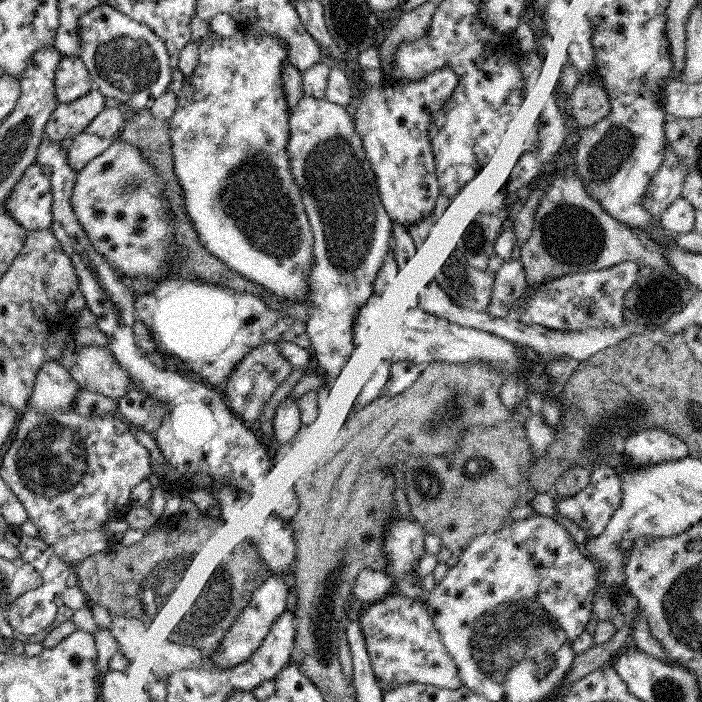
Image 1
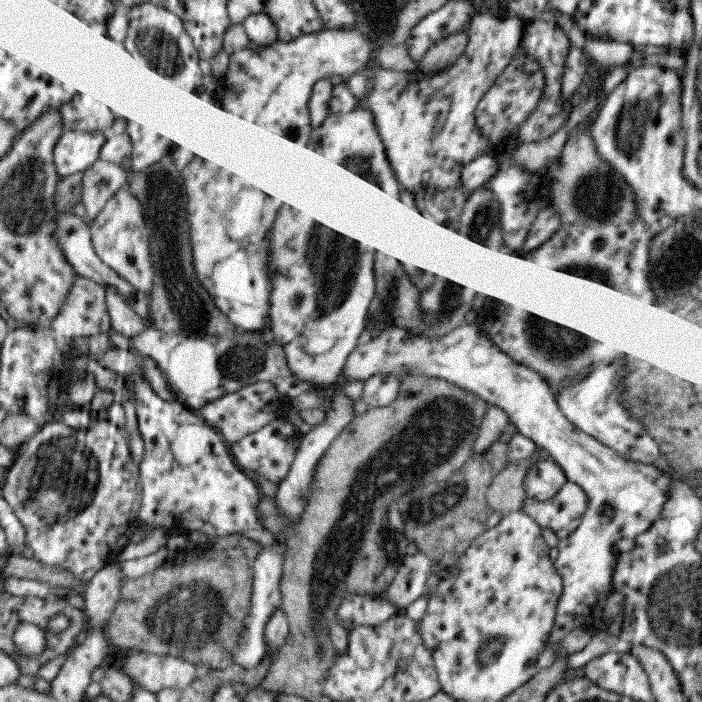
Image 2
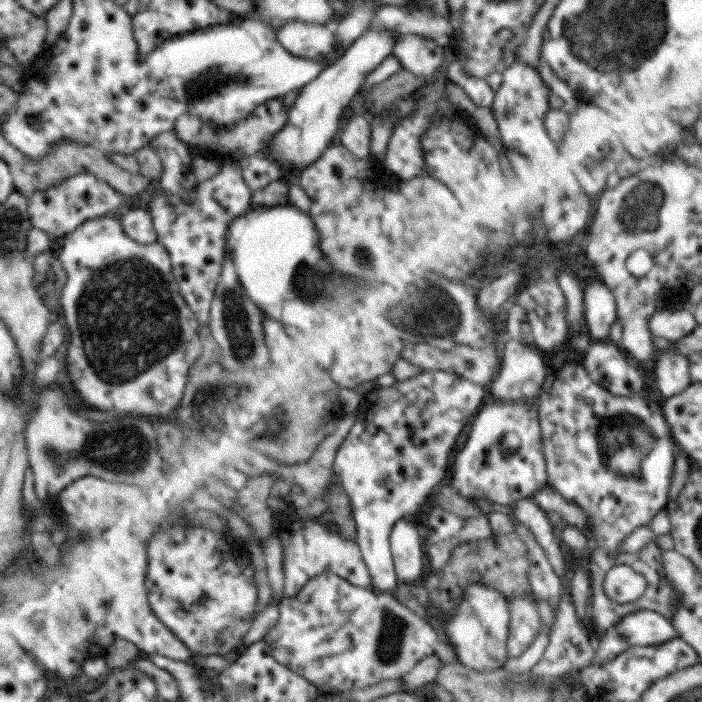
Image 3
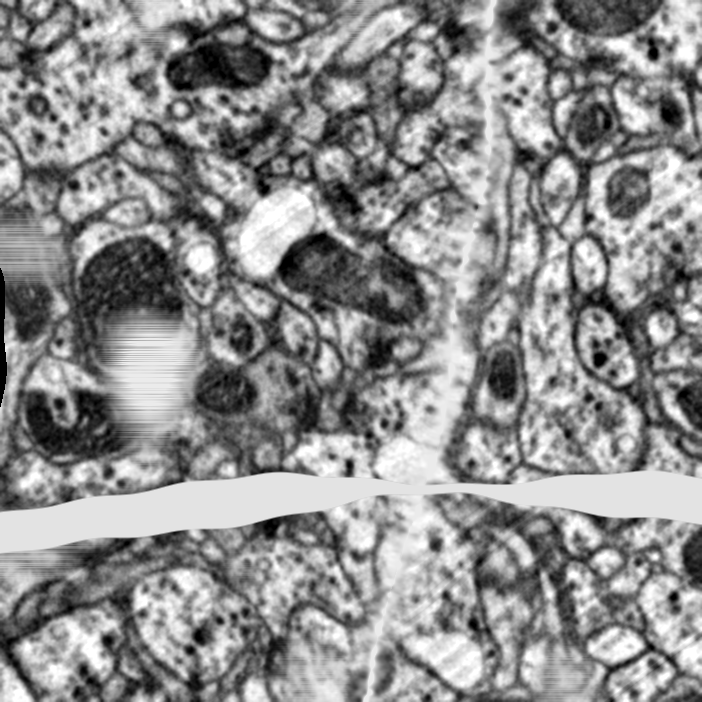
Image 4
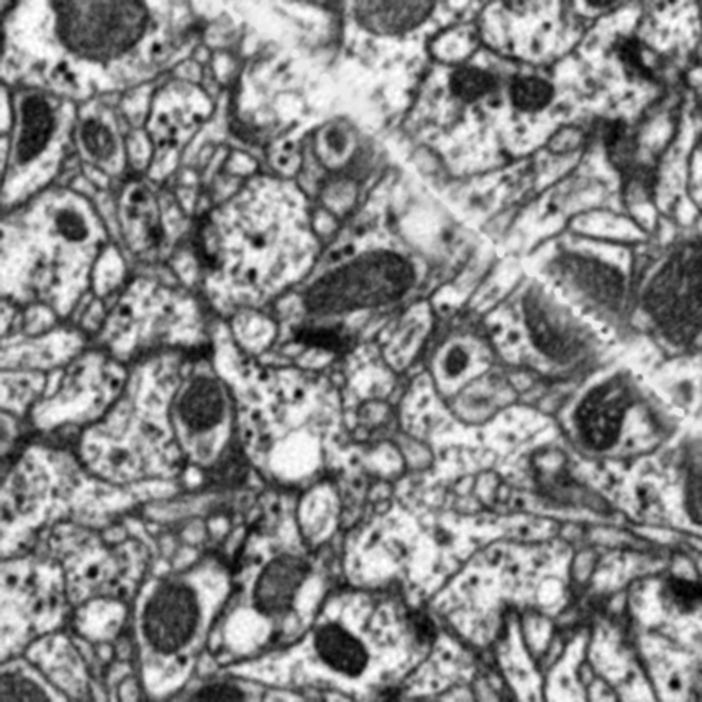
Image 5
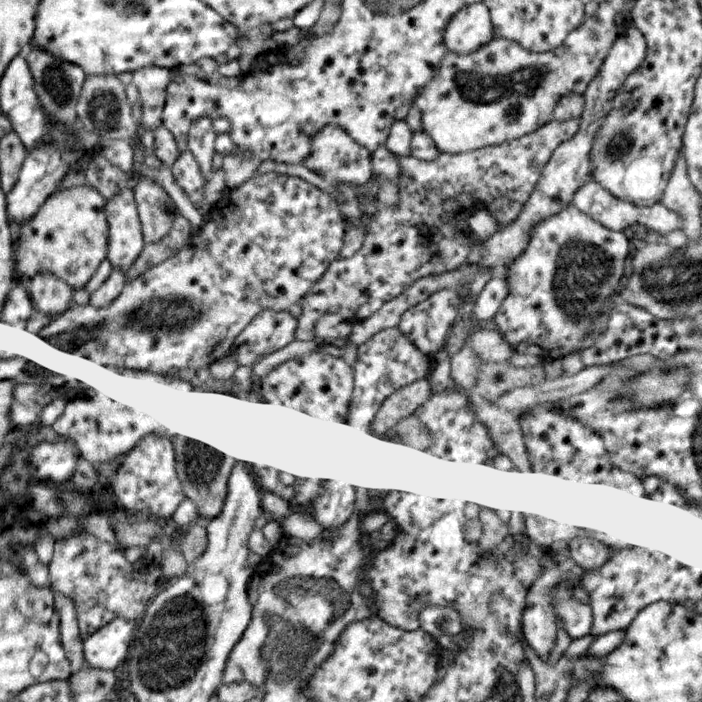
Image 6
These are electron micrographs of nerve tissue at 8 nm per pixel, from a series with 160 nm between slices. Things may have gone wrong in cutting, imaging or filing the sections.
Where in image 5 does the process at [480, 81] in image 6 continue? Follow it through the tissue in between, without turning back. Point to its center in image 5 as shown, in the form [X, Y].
[479, 115]

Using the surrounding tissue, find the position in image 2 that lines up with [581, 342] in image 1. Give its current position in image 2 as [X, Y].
[563, 352]

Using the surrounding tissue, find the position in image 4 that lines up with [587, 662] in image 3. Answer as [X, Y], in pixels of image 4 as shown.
[582, 682]

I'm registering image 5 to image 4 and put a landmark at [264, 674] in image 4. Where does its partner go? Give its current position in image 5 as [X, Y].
[429, 641]

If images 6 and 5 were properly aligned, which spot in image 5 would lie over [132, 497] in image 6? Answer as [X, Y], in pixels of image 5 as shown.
[130, 474]

